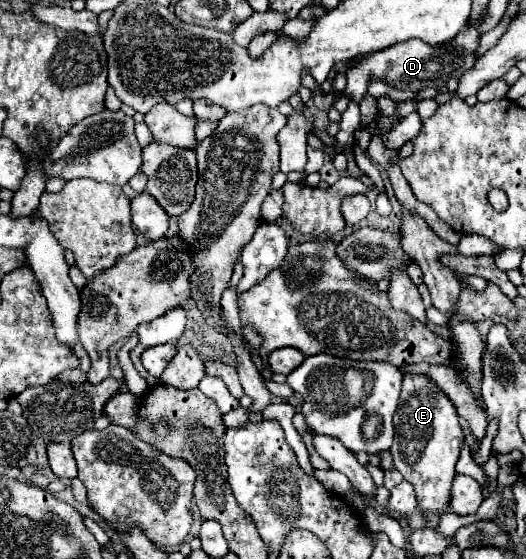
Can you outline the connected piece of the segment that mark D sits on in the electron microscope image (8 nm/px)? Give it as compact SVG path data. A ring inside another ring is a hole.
M477 22L467 24L453 42L449 44L441 44L441 46L429 46L421 40L407 40L395 46L389 46L381 52L373 52L369 56L363 56L361 60L355 60L353 66L347 68L345 76L347 76L347 86L341 94L335 92L325 92L309 74L303 74L303 86L309 88L313 92L313 104L317 110L321 112L329 112L335 104L335 100L339 96L347 96L347 98L365 98L367 94L367 86L371 80L383 80L387 82L391 88L399 88L399 90L411 90L417 92L421 88L437 88L443 86L449 78L459 78L461 74L465 74L469 68L473 68L475 64L475 50L477 50L477 42L479 42L479 32L477 32Z

